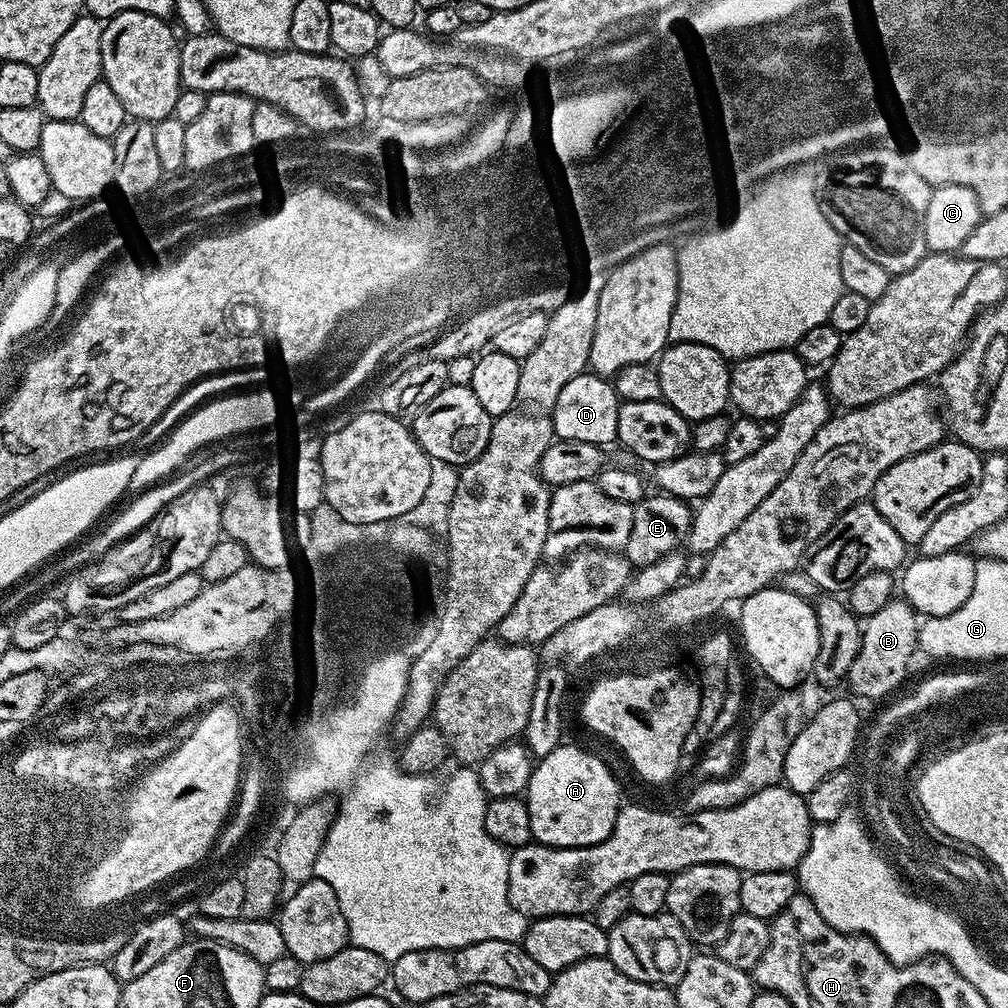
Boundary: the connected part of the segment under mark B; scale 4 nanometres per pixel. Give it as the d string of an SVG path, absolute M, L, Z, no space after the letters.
M893 598L882 610L863 621L858 658L854 658L854 666L850 666L846 677L846 685L853 692L851 695L861 696L864 700L891 697L891 692L907 678L912 655L917 655L917 652L918 613L907 600Z

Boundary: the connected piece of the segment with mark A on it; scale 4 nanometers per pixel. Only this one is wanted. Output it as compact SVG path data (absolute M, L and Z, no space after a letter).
M567 742L540 758L533 767L526 789L526 803L533 841L546 844L549 848L589 848L591 844L601 844L614 830L616 815L622 807L620 788L611 770L594 753L584 748L575 748Z

